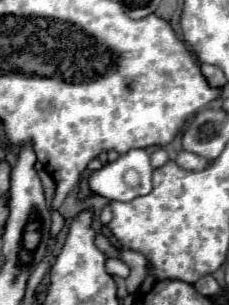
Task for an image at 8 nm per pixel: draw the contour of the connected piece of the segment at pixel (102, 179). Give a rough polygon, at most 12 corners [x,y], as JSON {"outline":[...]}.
{"outline":[[130,150],[90,176],[92,192],[118,202],[152,190],[150,156]]}

